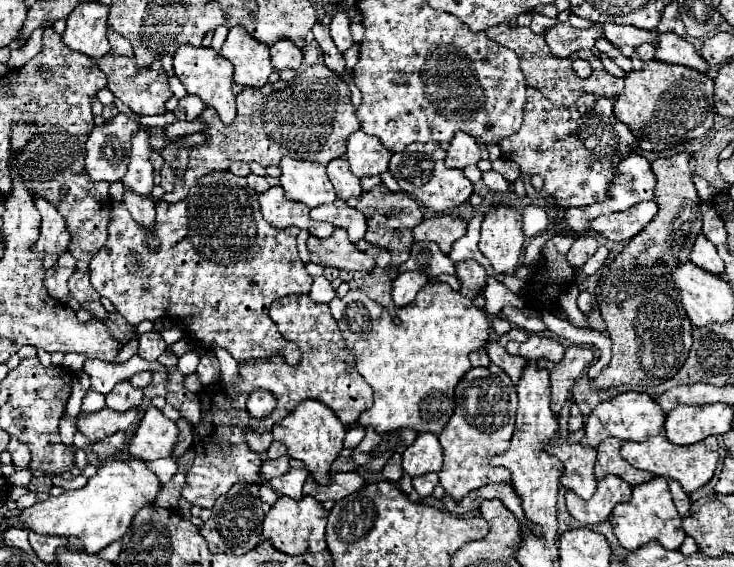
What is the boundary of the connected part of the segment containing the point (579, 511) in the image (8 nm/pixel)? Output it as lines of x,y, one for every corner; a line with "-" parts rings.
607,474
603,480
599,480
597,490
589,500
583,500
573,490
565,492
567,510
581,524
595,524
607,520
613,506
617,502
627,502
629,498
631,498
629,484
623,478
617,478
615,474

